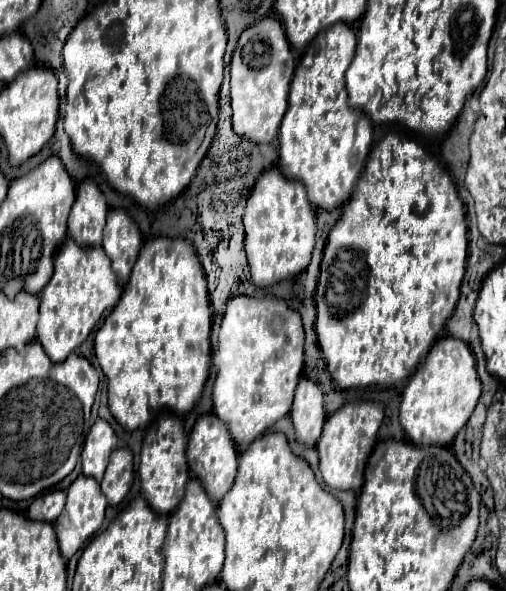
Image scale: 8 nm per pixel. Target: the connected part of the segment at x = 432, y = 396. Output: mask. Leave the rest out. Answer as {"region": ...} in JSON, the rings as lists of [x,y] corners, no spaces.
{"region":[[[442,337],[432,345],[418,371],[408,379],[400,403],[400,425],[416,445],[450,445],[472,415],[482,393],[476,359],[462,339]]]}

